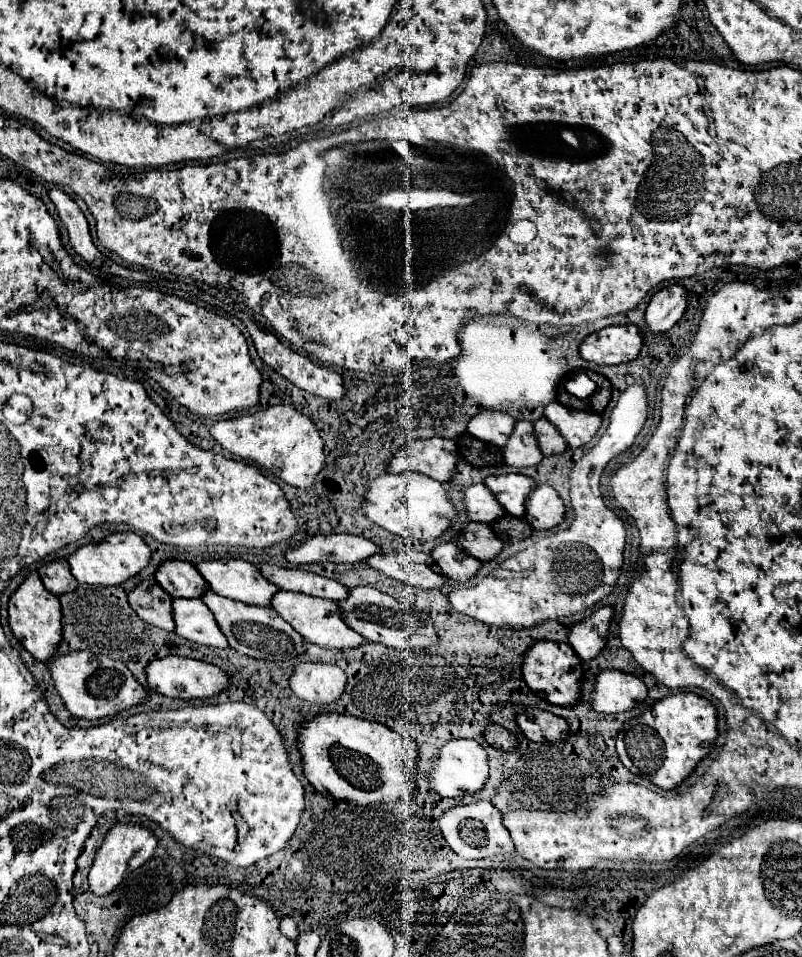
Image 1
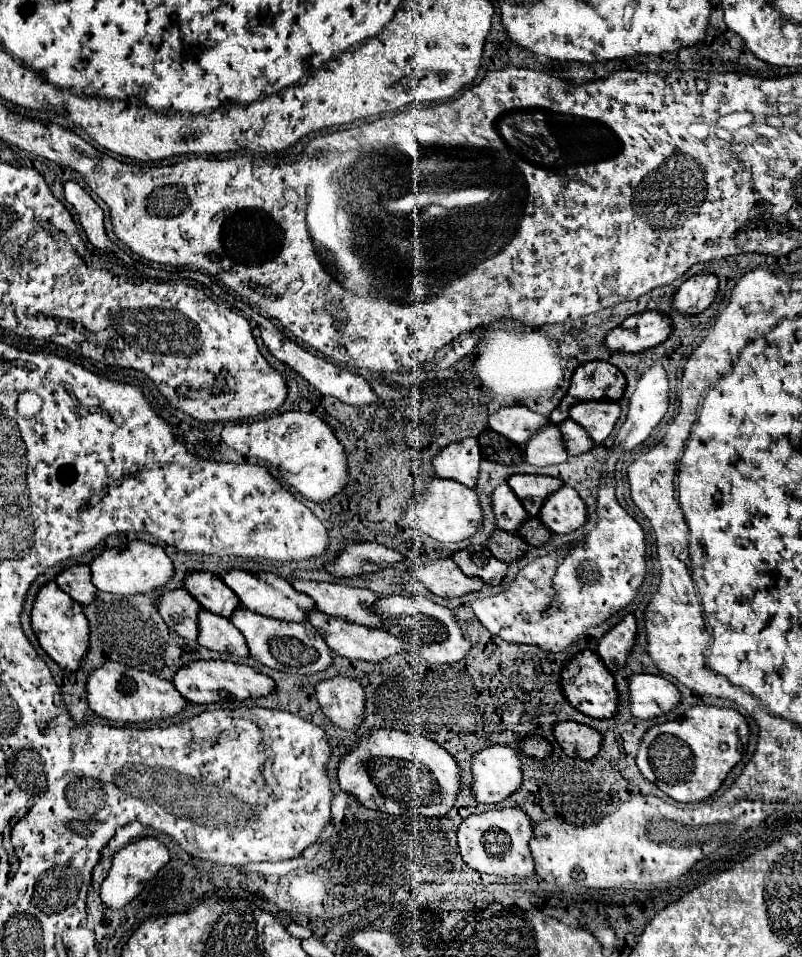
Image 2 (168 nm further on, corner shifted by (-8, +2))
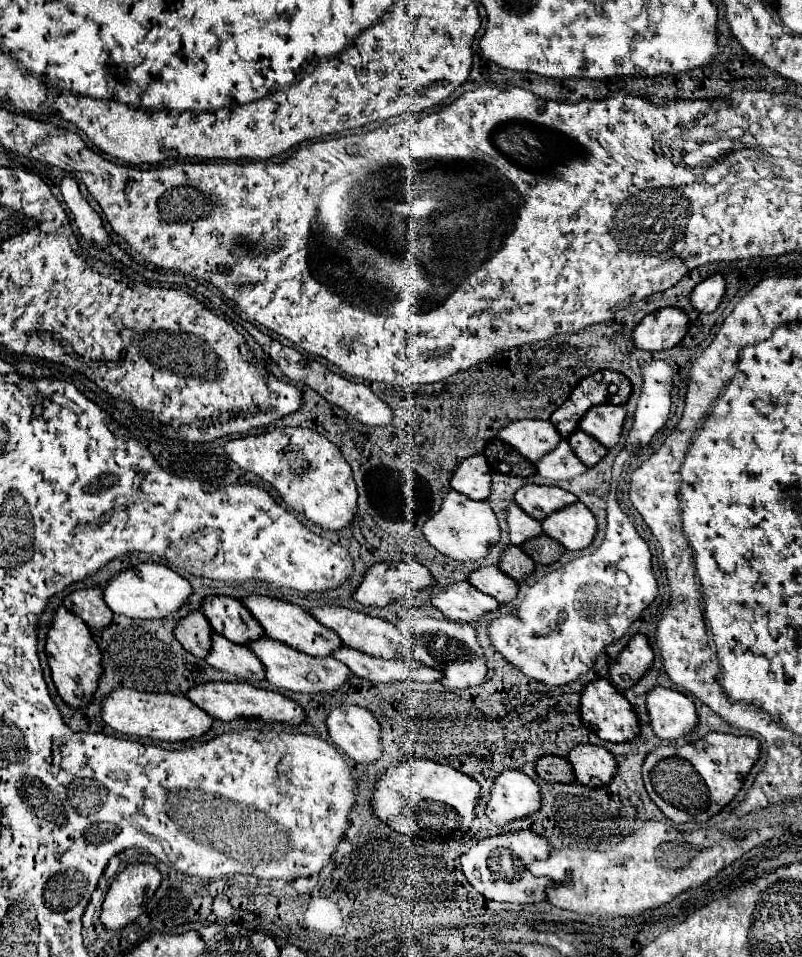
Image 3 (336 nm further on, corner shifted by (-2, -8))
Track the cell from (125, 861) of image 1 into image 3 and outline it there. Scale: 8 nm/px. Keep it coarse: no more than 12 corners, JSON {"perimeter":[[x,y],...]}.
{"perimeter":[[127,865],[107,891],[103,927],[133,923],[155,895],[161,873]]}

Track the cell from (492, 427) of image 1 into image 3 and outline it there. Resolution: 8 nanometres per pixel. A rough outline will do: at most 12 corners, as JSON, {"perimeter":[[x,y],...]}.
{"perimeter":[[521,419],[499,439],[537,463],[561,435],[551,421]]}

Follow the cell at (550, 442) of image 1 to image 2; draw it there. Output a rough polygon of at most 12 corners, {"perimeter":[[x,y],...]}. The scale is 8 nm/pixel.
{"perimeter":[[571,419],[559,423],[569,455],[587,453],[591,437]]}

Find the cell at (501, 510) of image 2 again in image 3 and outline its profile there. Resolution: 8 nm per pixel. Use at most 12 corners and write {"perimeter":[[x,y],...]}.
{"perimeter":[[519,505],[509,507],[507,523],[513,545],[543,533]]}

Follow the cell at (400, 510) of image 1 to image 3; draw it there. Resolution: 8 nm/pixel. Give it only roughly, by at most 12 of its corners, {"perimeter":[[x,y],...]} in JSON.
{"perimeter":[[451,491],[423,527],[457,561],[479,561],[499,541],[487,501]]}

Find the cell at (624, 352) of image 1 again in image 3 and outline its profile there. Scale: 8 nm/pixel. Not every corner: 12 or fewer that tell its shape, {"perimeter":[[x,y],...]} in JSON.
{"perimeter":[[679,307],[649,313],[633,331],[637,349],[675,347],[689,329]]}

